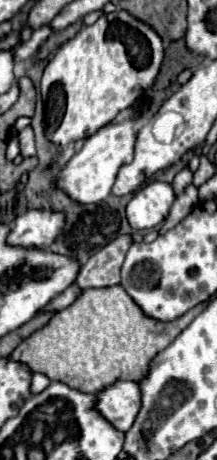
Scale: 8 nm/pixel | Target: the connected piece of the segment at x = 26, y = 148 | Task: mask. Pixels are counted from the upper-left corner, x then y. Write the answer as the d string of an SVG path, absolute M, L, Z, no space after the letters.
M24 128L20 134L20 154L24 158L30 158L36 154L36 148L34 148L34 134L32 134L32 128Z

